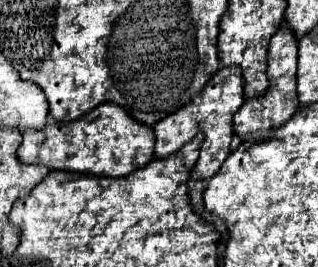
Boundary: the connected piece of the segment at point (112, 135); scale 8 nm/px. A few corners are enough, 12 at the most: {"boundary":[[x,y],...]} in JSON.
{"boundary":[[102,104],[26,130],[22,164],[124,178],[154,158],[154,130]]}

